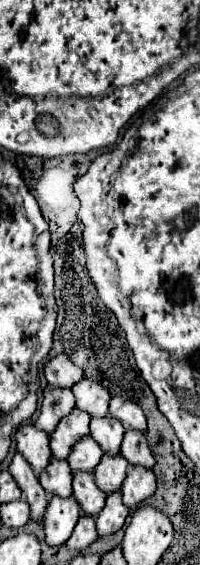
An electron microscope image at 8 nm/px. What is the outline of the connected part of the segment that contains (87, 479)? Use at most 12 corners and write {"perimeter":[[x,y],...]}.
{"perimeter":[[91,473],[73,477],[73,497],[81,511],[97,517],[105,505]]}

